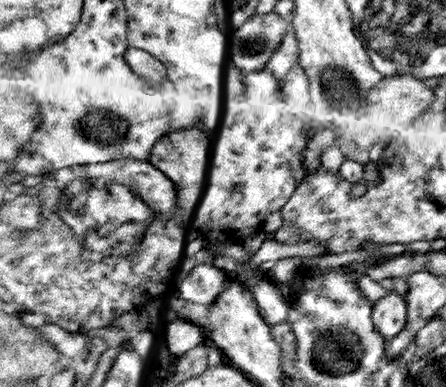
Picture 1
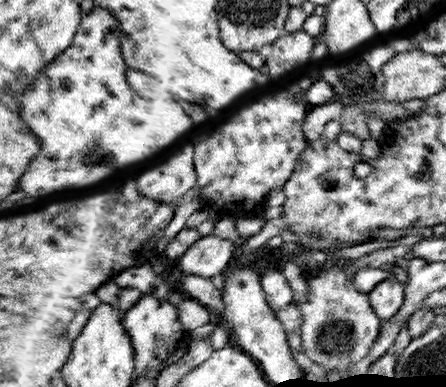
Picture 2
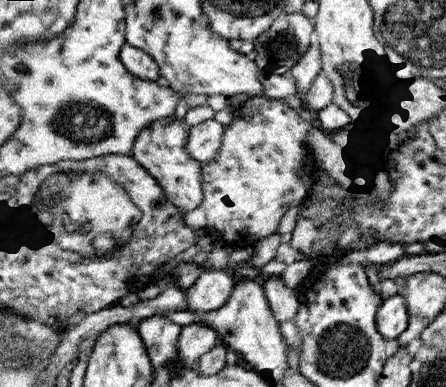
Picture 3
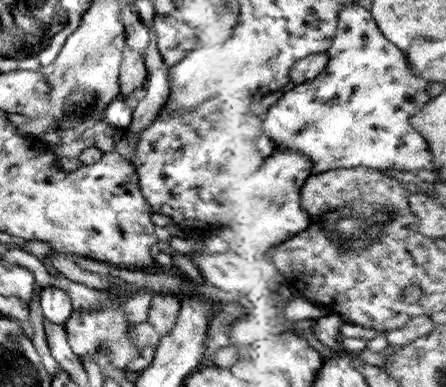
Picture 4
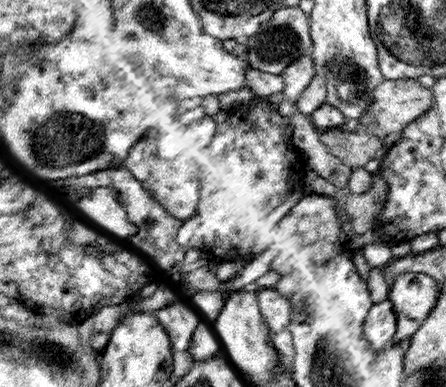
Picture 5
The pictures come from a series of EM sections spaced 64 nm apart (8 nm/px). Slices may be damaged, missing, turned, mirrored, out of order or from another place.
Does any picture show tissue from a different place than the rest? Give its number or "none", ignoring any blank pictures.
none

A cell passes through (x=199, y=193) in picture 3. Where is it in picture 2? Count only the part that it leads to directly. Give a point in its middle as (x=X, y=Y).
(x=170, y=174)

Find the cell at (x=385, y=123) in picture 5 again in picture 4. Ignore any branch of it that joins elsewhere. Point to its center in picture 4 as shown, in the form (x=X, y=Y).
(x=26, y=95)

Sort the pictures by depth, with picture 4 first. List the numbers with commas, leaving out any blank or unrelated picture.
4, 2, 1, 3, 5

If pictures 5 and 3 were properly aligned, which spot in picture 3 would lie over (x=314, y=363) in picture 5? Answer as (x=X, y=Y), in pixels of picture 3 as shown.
(x=318, y=351)

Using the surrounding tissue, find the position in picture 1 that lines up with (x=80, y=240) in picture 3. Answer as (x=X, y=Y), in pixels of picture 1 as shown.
(x=100, y=243)

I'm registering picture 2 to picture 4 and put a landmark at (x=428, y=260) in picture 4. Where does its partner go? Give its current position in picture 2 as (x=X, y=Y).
(x=11, y=247)

